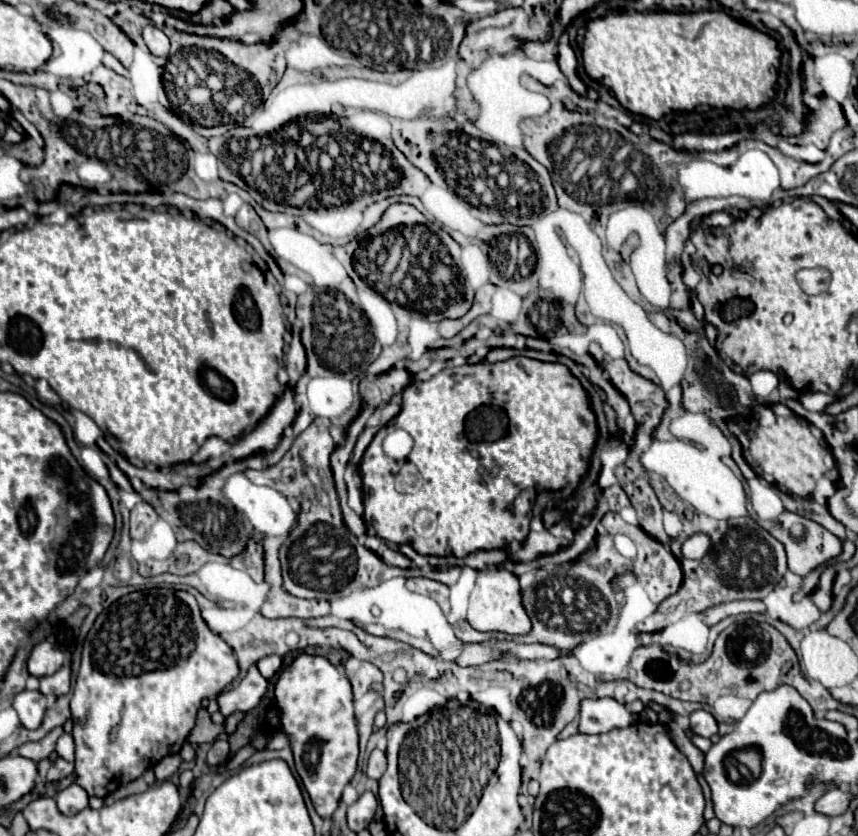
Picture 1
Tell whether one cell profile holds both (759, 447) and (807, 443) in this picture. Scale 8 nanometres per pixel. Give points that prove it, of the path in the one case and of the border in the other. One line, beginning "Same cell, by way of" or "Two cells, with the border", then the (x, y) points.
Same cell, by way of (782, 448)

